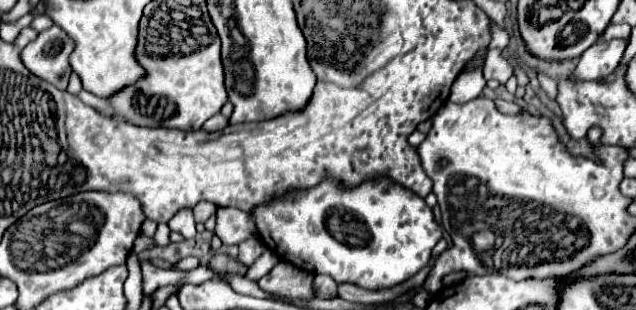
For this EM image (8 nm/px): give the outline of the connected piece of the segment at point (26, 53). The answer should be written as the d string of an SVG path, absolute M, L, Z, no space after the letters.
M53 25L51 28L38 34L37 38L28 43L22 51L22 63L40 79L56 85L58 89L66 89L68 87L68 79L70 79L70 73L72 73L72 67L70 67L70 53L74 51L74 41L68 37L66 31L62 31L58 25Z

